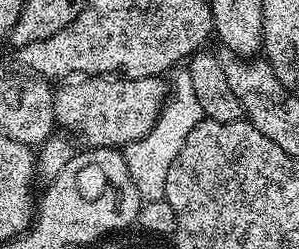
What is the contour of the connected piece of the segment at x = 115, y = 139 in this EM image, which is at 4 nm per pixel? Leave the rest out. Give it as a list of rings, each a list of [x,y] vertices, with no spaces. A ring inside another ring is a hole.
[[[93,76],[80,78],[75,82],[77,84],[61,83],[53,91],[53,118],[57,129],[63,130],[77,141],[80,139],[85,149],[122,150],[130,142],[138,142],[138,138],[150,134],[156,119],[160,117],[160,111],[164,109],[166,84],[159,76],[137,80]]]

